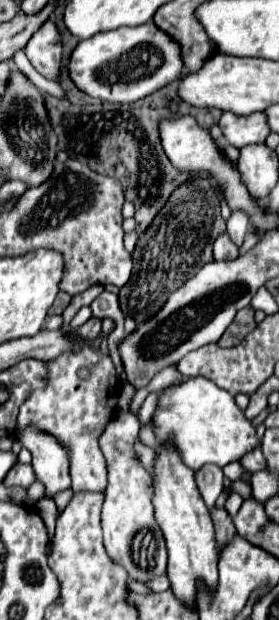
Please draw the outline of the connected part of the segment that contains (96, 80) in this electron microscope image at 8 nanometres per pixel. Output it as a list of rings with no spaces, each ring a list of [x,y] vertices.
[[[153,22],[95,34],[81,40],[69,58],[69,76],[73,84],[81,92],[103,102],[135,102],[145,98],[173,82],[181,70],[183,60],[177,42]]]

